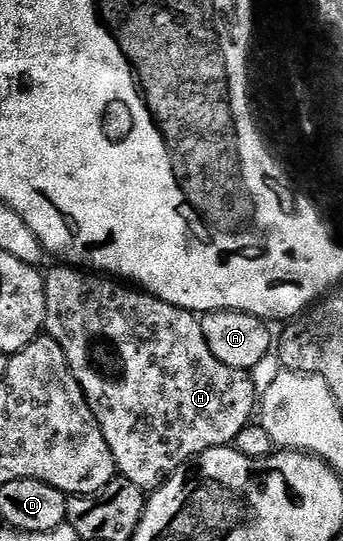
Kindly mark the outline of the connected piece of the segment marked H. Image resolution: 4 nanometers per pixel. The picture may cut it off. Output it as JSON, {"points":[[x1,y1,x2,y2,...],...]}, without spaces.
{"points":[[78,267,58,268,62,269,54,269,51,273,47,272,45,274,45,332,52,339,56,339,56,343,60,343,72,375,76,379,76,383,80,383,86,401,90,405,90,410,96,415,96,423,100,423,100,431,104,431,104,439,108,439,108,447,112,451,114,467,120,476,132,483,136,483,136,487,140,487,143,491,156,490,181,465,195,460,209,449,220,449,229,446,236,439,236,435,240,435,240,431,244,431,244,427,251,424,253,417,250,416,253,413,255,416,256,413,256,390,253,379,250,378,247,370,228,367,228,363,220,363,220,359,216,359,216,355,212,355,212,351,204,339,202,322,189,309,181,309,172,303,162,301,159,297,154,297,151,293,139,291,134,287,127,287,125,284,119,283,106,275,95,275,93,272,83,271]]}

